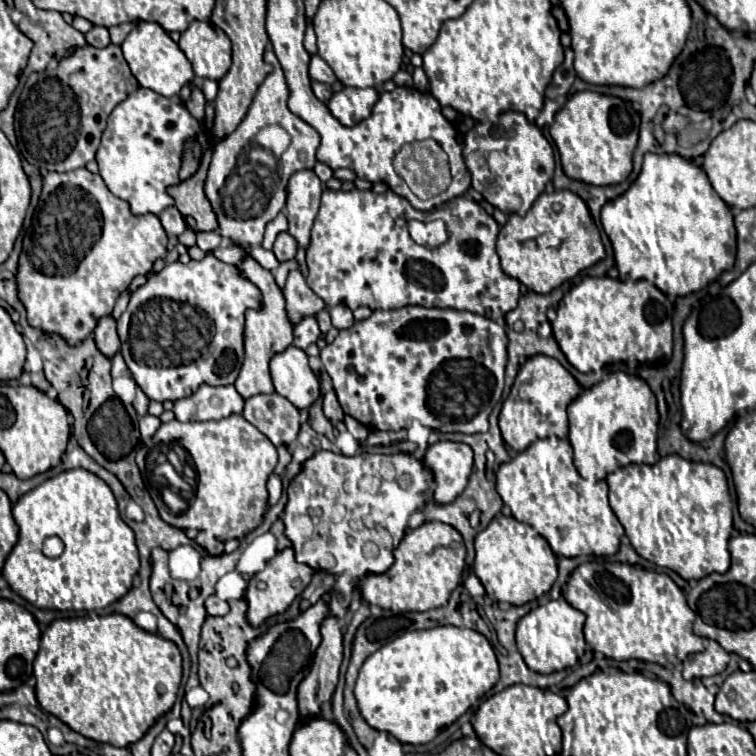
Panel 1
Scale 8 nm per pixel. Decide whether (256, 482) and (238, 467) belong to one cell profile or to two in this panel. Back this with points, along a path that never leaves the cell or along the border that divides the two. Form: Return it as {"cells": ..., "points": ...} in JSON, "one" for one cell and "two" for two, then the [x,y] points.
{"cells":"one","points":[[244,479]]}

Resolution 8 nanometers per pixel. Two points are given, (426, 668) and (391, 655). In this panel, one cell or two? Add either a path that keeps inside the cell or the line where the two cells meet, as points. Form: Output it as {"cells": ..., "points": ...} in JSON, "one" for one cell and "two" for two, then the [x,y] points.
{"cells":"one","points":[[394,657]]}

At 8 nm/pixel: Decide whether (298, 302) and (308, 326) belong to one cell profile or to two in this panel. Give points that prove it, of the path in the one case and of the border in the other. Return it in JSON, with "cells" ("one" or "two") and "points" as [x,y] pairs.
{"cells":"two","points":[[293,323],[298,323],[304,316],[316,315]]}

